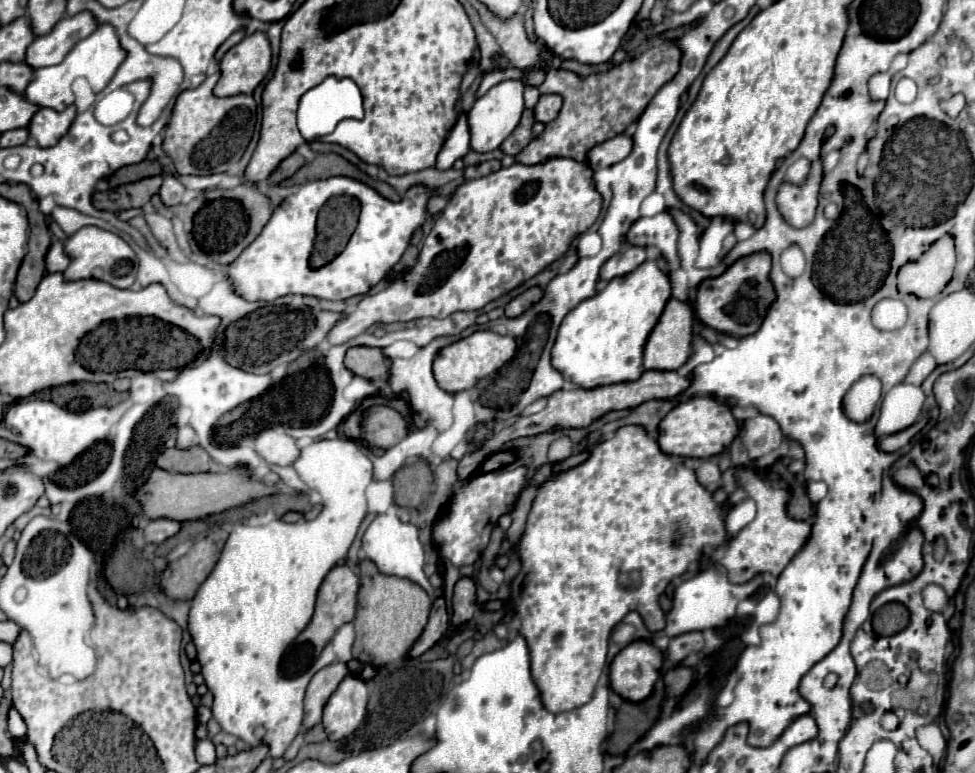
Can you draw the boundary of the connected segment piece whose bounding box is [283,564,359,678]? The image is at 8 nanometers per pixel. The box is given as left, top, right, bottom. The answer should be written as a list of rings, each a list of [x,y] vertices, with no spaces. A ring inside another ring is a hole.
[[[335,566],[331,572],[325,576],[319,592],[317,592],[317,604],[315,604],[315,614],[307,628],[289,644],[285,660],[283,660],[283,672],[287,678],[297,678],[303,672],[307,672],[315,658],[319,658],[321,650],[327,646],[327,642],[333,638],[333,634],[347,622],[355,618],[355,606],[357,606],[357,588],[359,588],[359,578],[357,574],[347,566]]]

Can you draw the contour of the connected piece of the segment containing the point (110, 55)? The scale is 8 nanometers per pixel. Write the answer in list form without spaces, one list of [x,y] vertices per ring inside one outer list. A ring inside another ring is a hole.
[[[101,24],[91,36],[83,38],[81,42],[77,42],[77,46],[65,56],[65,60],[61,64],[37,68],[35,70],[35,80],[27,86],[25,96],[33,104],[39,104],[43,108],[55,108],[57,112],[63,112],[67,106],[71,106],[75,102],[75,96],[71,92],[73,80],[87,78],[87,82],[91,84],[91,88],[95,92],[101,92],[111,82],[115,70],[125,60],[125,56],[127,56],[127,52],[121,46],[115,28],[111,24]]]

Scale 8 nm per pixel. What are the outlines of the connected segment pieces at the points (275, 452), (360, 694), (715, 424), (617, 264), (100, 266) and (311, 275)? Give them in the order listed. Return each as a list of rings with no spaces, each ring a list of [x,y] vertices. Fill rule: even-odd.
[[[265,428],[259,434],[255,434],[255,450],[267,462],[277,466],[289,466],[299,456],[295,440],[287,434],[277,434],[273,428]]]
[[[345,676],[339,688],[331,694],[323,712],[323,728],[329,740],[343,740],[351,736],[365,718],[369,700],[367,684],[361,678]]]
[[[709,396],[691,398],[689,402],[677,404],[659,424],[659,448],[669,456],[709,458],[723,452],[733,438],[739,434],[739,424],[727,404],[717,404]]]
[[[625,246],[621,252],[617,252],[615,256],[611,256],[599,272],[601,280],[613,280],[617,276],[625,276],[629,272],[633,272],[639,264],[645,262],[645,248],[637,248],[637,246]]]
[[[85,226],[73,236],[69,236],[69,240],[65,242],[65,254],[71,260],[69,268],[63,272],[65,280],[93,278],[93,280],[103,280],[115,288],[131,288],[135,284],[139,260],[131,250],[131,246],[125,240],[121,240],[117,234],[111,234],[95,226]]]
[[[347,176],[305,182],[297,192],[289,194],[279,208],[273,210],[273,216],[261,234],[241,252],[237,260],[227,266],[231,288],[249,302],[269,302],[287,294],[317,296],[327,300],[347,300],[357,294],[367,294],[399,262],[411,234],[425,222],[429,198],[431,190],[413,186],[399,202],[391,202],[371,186]],[[331,196],[357,198],[361,204],[359,224],[347,248],[339,256],[321,268],[307,268],[307,256],[316,237],[317,216]]]

